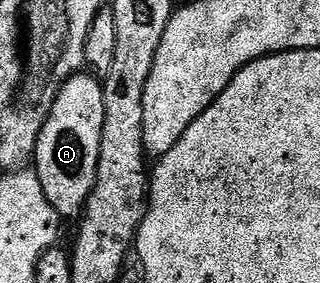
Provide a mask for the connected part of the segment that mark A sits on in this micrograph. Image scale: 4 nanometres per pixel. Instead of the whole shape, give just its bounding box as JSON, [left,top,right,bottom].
[35,73,103,220]

